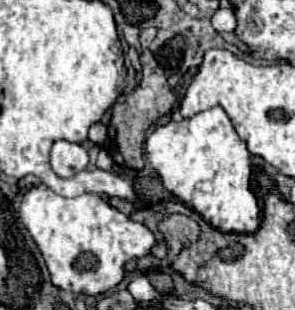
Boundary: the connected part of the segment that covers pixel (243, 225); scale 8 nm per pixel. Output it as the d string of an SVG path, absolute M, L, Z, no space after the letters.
M221 106L155 128L145 142L145 156L159 172L163 186L199 212L213 228L239 234L249 234L259 228L261 204L251 186L255 174L249 162L251 154L239 140Z

